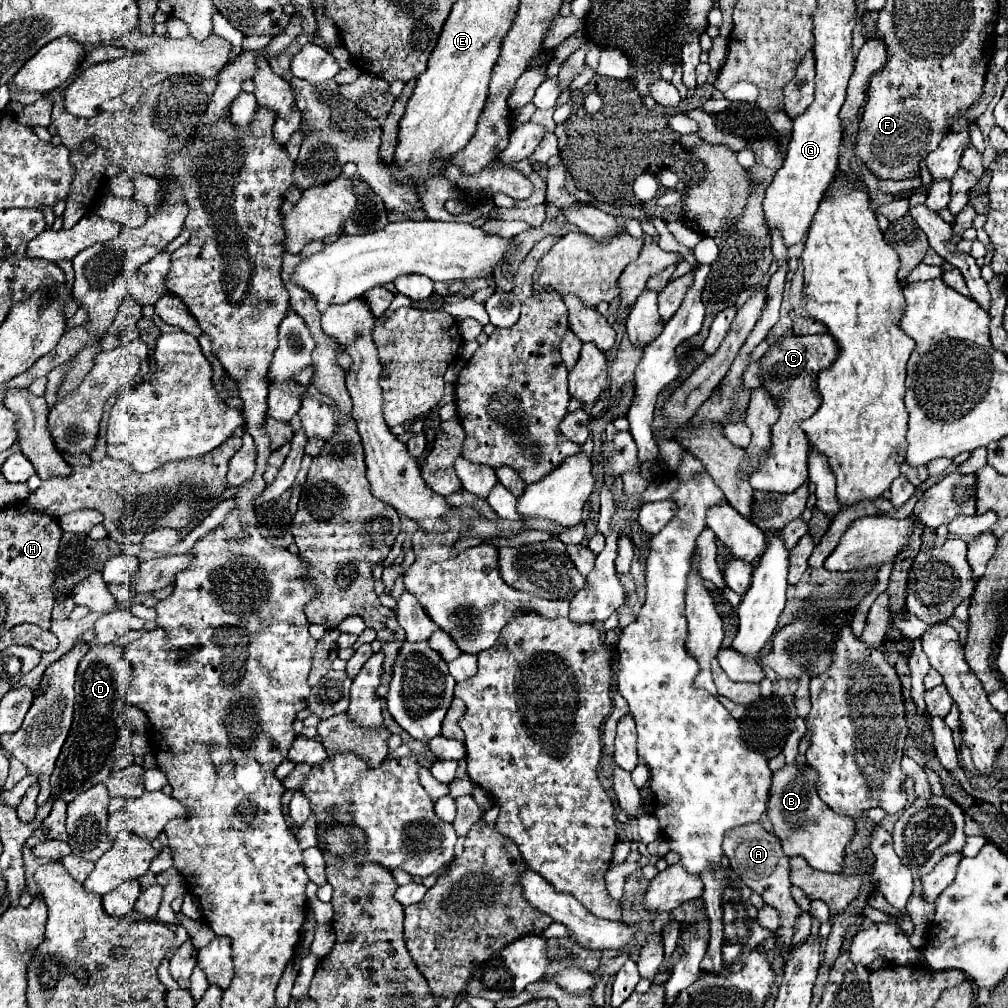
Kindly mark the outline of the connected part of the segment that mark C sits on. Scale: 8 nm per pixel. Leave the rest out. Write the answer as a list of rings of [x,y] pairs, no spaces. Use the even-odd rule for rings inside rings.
[[[830,334],[818,336],[788,336],[780,338],[776,344],[768,348],[762,358],[762,376],[764,386],[776,396],[780,404],[780,420],[776,428],[772,428],[772,448],[768,450],[768,460],[750,476],[750,484],[754,490],[766,492],[784,492],[790,494],[798,490],[808,480],[808,438],[800,428],[800,422],[810,418],[820,406],[818,392],[818,372],[832,366],[838,356],[838,344]]]

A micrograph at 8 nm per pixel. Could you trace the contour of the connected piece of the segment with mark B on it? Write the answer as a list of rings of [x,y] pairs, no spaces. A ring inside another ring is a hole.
[[[808,764],[804,768],[784,766],[772,776],[772,790],[768,800],[768,818],[774,834],[780,838],[788,856],[804,856],[806,862],[824,872],[842,872],[846,860],[846,844],[856,834],[856,824],[848,816],[834,814],[816,792],[816,772]]]

